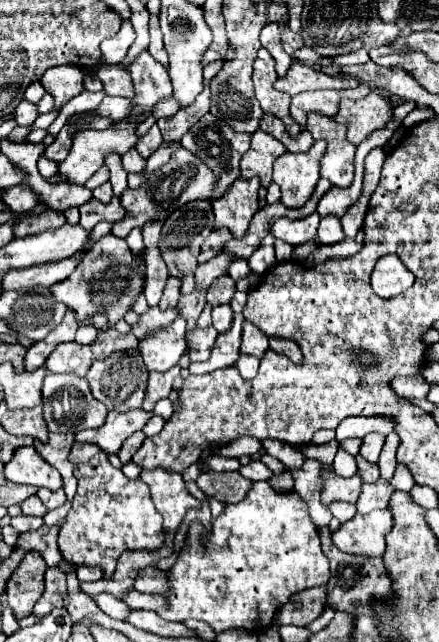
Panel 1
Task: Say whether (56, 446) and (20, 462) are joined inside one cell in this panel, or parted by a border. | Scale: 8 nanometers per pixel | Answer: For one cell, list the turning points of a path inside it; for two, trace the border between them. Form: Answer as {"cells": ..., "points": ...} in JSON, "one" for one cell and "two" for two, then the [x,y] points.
{"cells":"two","points":[[34,445],[39,455],[47,463],[55,467],[55,469],[59,470],[63,478],[63,488]]}

